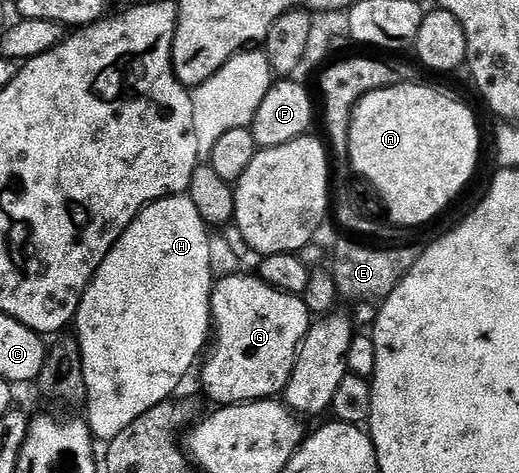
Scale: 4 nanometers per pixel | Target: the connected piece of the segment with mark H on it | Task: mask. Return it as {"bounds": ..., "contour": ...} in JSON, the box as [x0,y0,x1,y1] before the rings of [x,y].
{"bounds":[73,194,213,440],"contour":[[[173,194],[170,198],[162,198],[156,202],[150,202],[148,206],[138,214],[137,217],[125,228],[125,232],[115,241],[115,246],[105,256],[105,260],[97,268],[93,280],[87,285],[87,291],[83,293],[83,299],[79,305],[79,310],[75,314],[73,323],[74,333],[77,335],[81,344],[81,356],[83,357],[83,367],[85,368],[85,388],[87,396],[85,407],[85,421],[87,427],[91,429],[92,435],[96,439],[110,440],[116,438],[125,428],[137,420],[145,412],[149,412],[155,406],[168,401],[171,394],[183,382],[183,377],[190,372],[200,361],[199,353],[203,350],[203,345],[208,345],[209,335],[213,330],[213,319],[211,317],[211,292],[213,289],[213,277],[211,278],[211,238],[209,227],[206,222],[201,220],[201,212],[193,204],[190,196]]]}

